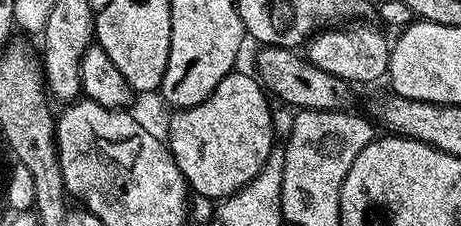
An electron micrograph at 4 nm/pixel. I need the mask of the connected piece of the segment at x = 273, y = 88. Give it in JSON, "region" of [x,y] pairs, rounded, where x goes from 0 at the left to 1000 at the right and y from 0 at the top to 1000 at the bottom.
{"region":[[[573,199],[557,226],[553,257],[557,305],[553,305],[560,350],[566,358],[575,398],[586,416],[597,416],[610,447],[636,469],[633,478],[651,487],[731,487],[751,491],[761,465],[766,416],[755,358],[727,345],[707,314],[692,310],[670,270],[655,257],[633,212],[588,208]]]}

